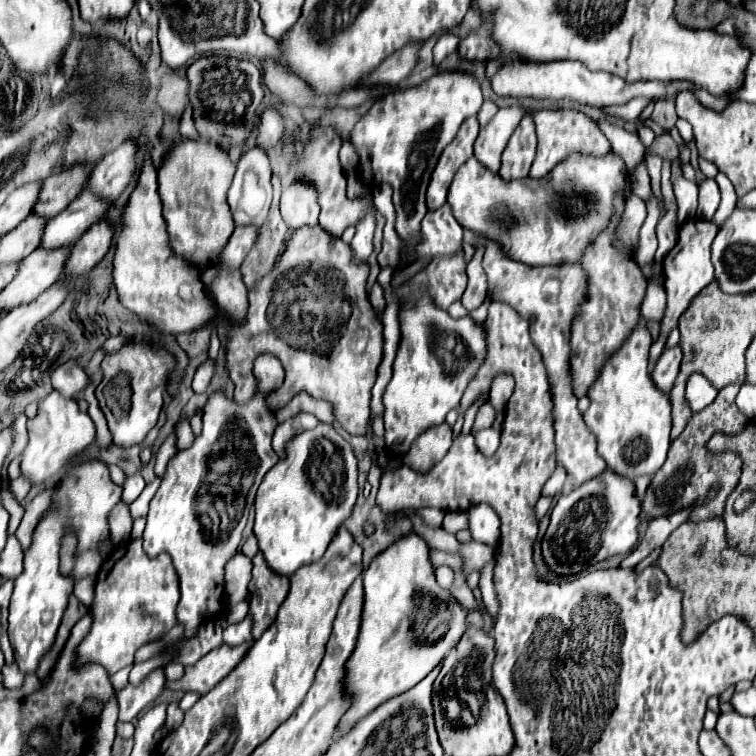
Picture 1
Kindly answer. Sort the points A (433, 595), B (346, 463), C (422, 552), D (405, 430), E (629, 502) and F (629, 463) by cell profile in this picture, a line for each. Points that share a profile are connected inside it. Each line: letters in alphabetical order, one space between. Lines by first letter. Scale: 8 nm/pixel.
A C
B
D
E
F

